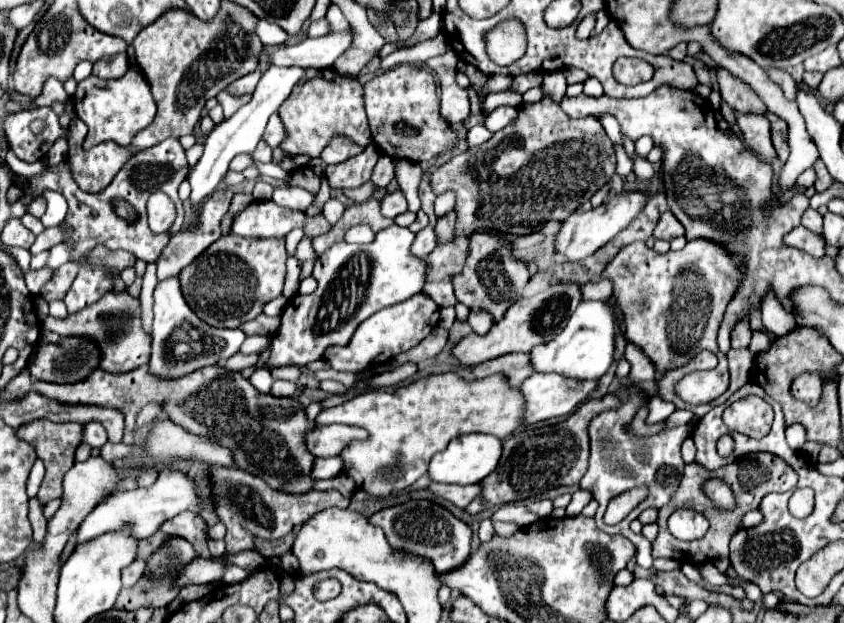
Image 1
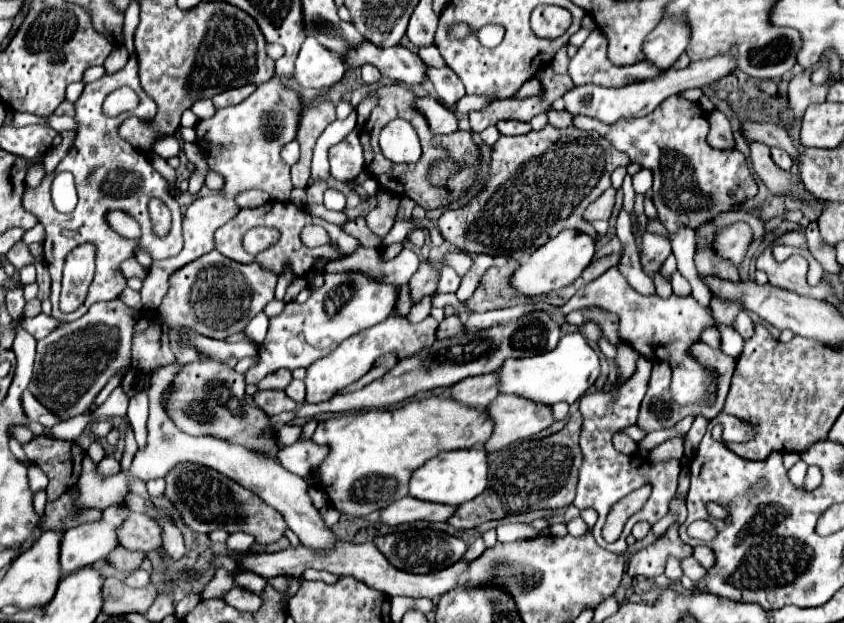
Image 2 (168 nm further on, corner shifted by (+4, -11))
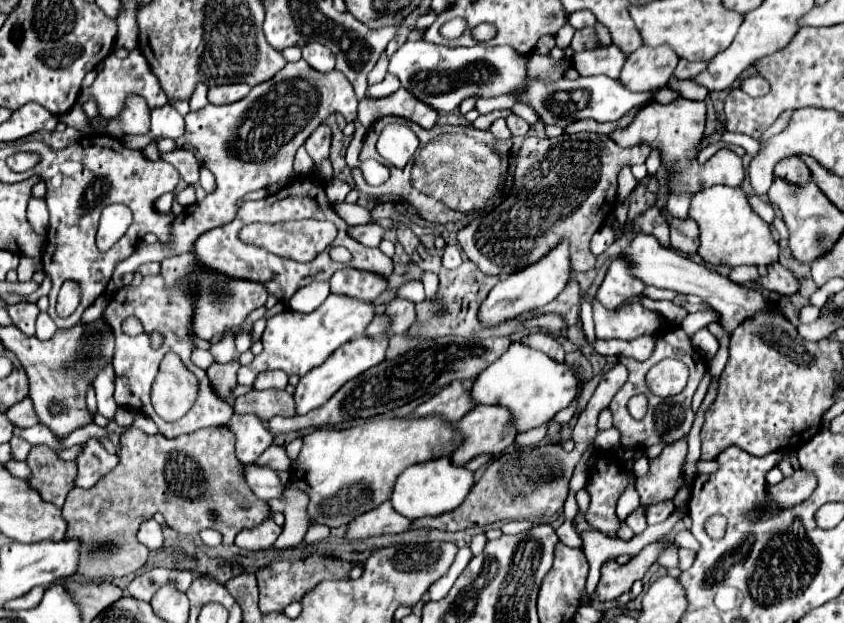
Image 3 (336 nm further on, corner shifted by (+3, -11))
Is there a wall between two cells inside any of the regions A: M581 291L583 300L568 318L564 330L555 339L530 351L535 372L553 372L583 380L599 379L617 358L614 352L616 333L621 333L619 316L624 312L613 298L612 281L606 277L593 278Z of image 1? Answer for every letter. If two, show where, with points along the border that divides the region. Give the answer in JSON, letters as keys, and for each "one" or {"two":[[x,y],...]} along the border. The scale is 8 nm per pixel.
{"A":{"two":[[613,298],[598,299],[583,300]]}}

